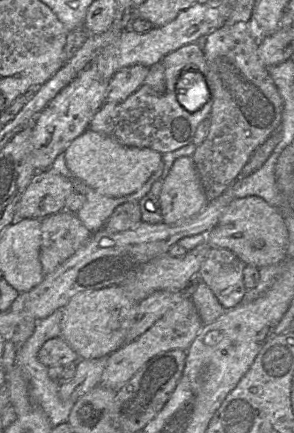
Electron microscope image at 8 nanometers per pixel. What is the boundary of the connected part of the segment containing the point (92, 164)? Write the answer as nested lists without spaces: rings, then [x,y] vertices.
[[[89,127],[64,150],[66,165],[73,175],[97,193],[118,198],[141,188],[161,166],[162,155],[149,148],[127,147]]]

